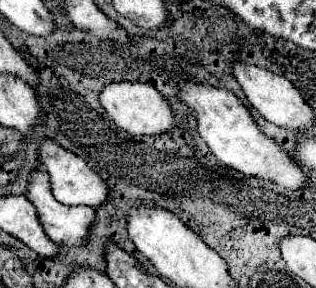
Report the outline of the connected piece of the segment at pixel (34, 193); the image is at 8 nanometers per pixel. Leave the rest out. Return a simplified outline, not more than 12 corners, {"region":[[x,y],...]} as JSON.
{"region":[[33,172],[27,198],[53,242],[83,246],[95,224],[89,206],[51,196],[47,172]]}

